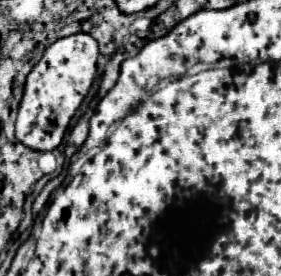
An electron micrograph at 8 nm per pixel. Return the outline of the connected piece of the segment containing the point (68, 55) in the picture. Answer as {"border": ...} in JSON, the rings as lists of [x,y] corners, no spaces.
{"border":[[[84,32],[60,38],[50,48],[46,48],[42,60],[38,62],[38,66],[34,66],[30,74],[32,80],[30,76],[26,78],[24,98],[18,110],[16,138],[24,146],[38,152],[50,152],[60,146],[74,112],[80,108],[96,78],[96,60],[98,42]]]}

